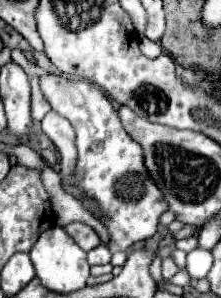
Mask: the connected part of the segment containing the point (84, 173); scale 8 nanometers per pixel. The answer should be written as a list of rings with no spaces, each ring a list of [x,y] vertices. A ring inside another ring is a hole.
[[[61,75],[39,77],[39,87],[45,99],[51,103],[51,109],[61,113],[71,121],[77,133],[77,185],[83,193],[93,197],[101,211],[109,215],[107,229],[111,233],[109,249],[127,251],[135,243],[141,243],[155,235],[159,227],[159,217],[167,211],[161,193],[155,183],[149,181],[145,165],[141,161],[141,147],[129,139],[115,107],[109,97],[85,79],[67,79]]]

